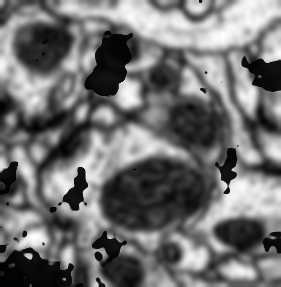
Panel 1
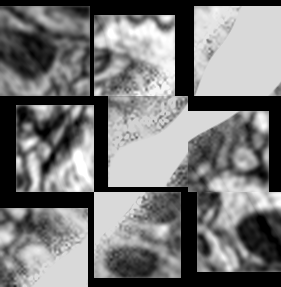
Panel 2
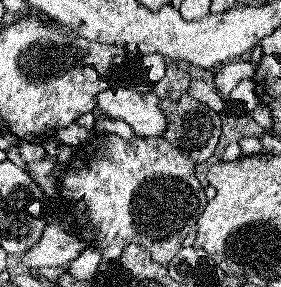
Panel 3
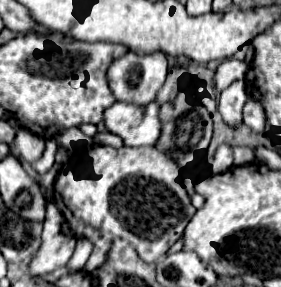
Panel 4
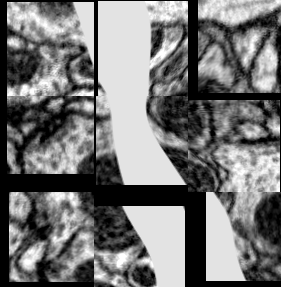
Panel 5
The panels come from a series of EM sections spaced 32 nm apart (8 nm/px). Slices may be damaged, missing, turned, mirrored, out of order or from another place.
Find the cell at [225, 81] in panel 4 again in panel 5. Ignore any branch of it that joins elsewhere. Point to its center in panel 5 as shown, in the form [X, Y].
[245, 42]

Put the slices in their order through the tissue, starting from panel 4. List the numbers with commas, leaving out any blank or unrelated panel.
4, 3, 5, 2, 1

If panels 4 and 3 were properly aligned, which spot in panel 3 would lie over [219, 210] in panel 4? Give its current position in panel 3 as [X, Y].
[229, 201]

